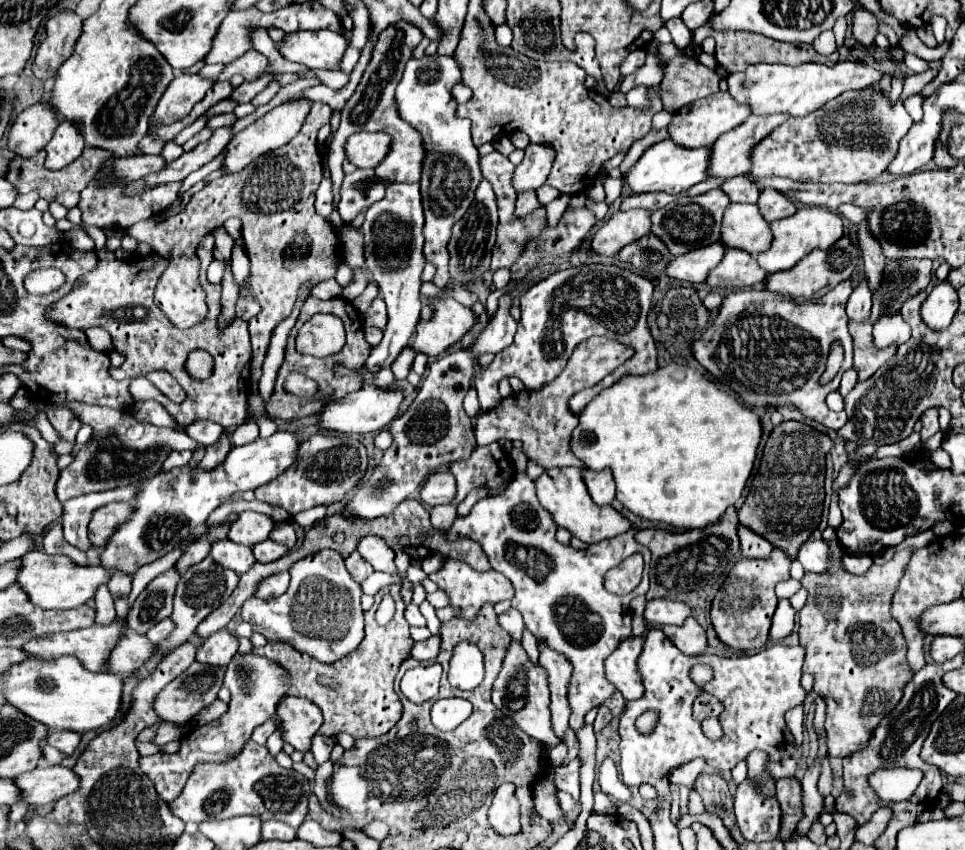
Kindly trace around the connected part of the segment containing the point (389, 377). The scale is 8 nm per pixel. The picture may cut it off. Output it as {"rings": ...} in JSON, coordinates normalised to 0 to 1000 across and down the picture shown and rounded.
{"rings":[[[376,432],[376,434],[374,434],[374,441],[376,441],[376,448],[378,448],[378,451],[393,451],[393,455],[405,455],[407,448],[409,448],[407,436],[405,436],[403,432],[395,434],[391,441],[384,441],[384,439]]]}

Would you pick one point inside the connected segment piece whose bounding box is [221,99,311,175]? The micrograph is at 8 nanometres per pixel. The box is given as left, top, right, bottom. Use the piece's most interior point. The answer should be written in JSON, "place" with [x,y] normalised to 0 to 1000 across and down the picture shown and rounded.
{"place":[290,147]}

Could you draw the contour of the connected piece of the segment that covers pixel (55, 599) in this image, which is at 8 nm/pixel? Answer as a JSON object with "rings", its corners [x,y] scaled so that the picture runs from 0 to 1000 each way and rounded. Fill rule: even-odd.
{"rings":[[[45,631],[37,634],[37,645],[22,655],[22,667],[18,672],[18,688],[28,698],[30,707],[42,716],[76,716],[98,702],[98,693],[113,684],[113,672],[105,665],[82,667],[67,653],[49,653],[44,646]]]}

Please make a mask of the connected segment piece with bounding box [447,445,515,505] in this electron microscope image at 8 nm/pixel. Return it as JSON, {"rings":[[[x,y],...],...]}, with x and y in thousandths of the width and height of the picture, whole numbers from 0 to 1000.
{"rings":[[[517,524],[494,526],[484,542],[472,542],[463,549],[474,564],[474,582],[472,589],[467,589],[469,594],[476,594],[492,573],[515,578],[521,568],[530,568],[534,559],[527,538]]]}

